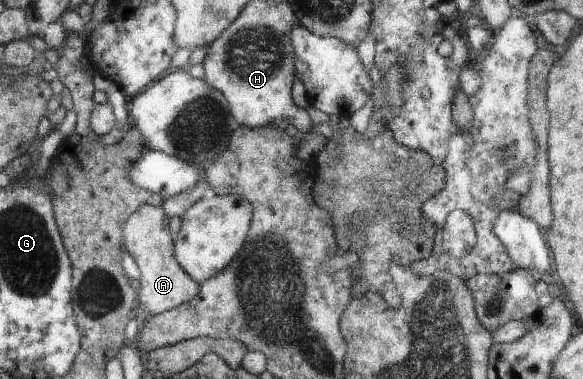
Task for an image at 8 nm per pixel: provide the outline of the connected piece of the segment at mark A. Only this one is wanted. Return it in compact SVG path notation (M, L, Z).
M142 206L123 228L124 251L130 253L140 270L141 304L151 314L150 317L185 305L200 294L200 285L177 262L169 221L163 206Z

